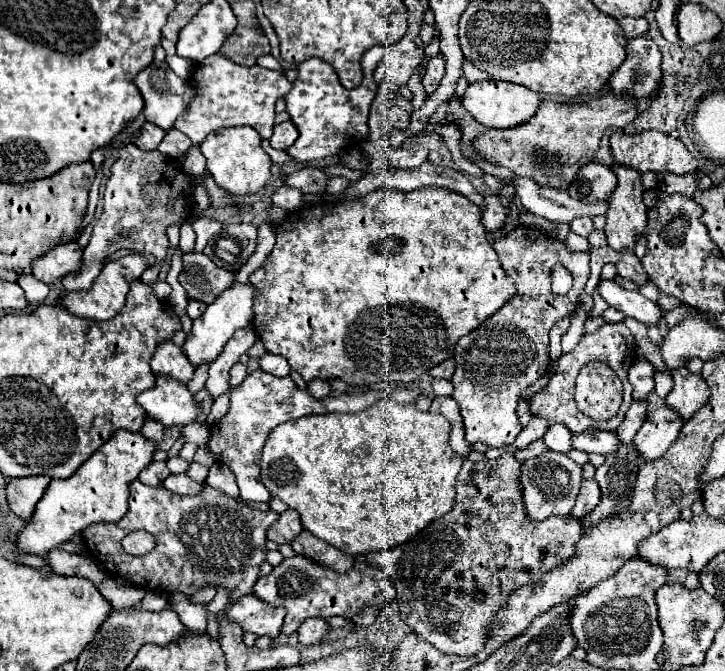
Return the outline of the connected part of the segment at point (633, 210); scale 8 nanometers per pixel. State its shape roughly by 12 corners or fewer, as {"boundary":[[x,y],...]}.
{"boundary":[[614,165],[618,187],[606,213],[608,245],[634,251],[646,229],[636,169]]}

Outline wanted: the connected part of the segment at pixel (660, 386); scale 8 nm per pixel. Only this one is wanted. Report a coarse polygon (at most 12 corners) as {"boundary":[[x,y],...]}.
{"boundary":[[670,371],[654,373],[654,391],[658,397],[666,397],[672,389]]}

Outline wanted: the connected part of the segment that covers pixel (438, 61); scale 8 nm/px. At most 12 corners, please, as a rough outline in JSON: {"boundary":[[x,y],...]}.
{"boundary":[[444,55],[428,61],[422,79],[428,95],[436,91],[444,77]]}

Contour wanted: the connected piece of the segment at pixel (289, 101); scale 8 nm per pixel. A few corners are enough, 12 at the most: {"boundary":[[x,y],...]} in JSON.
{"boundary":[[318,57],[284,101],[308,163],[360,147],[360,87]]}

